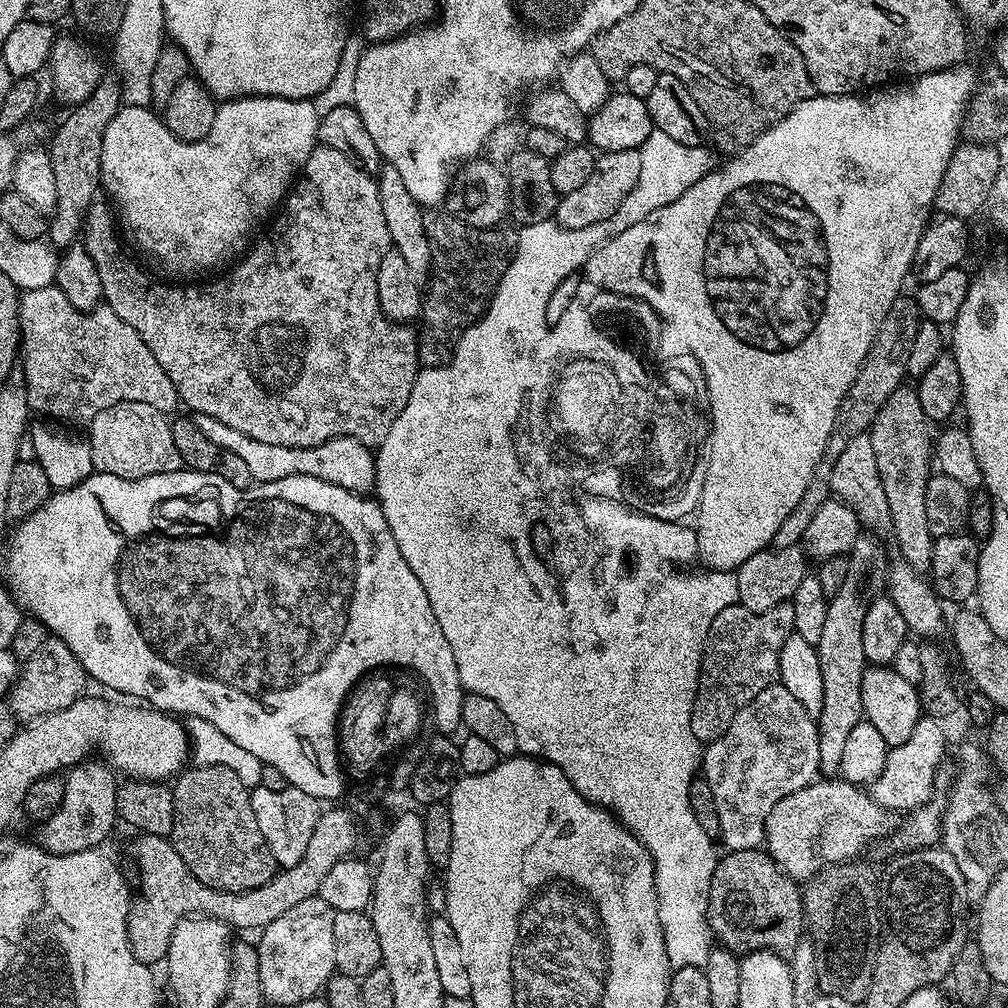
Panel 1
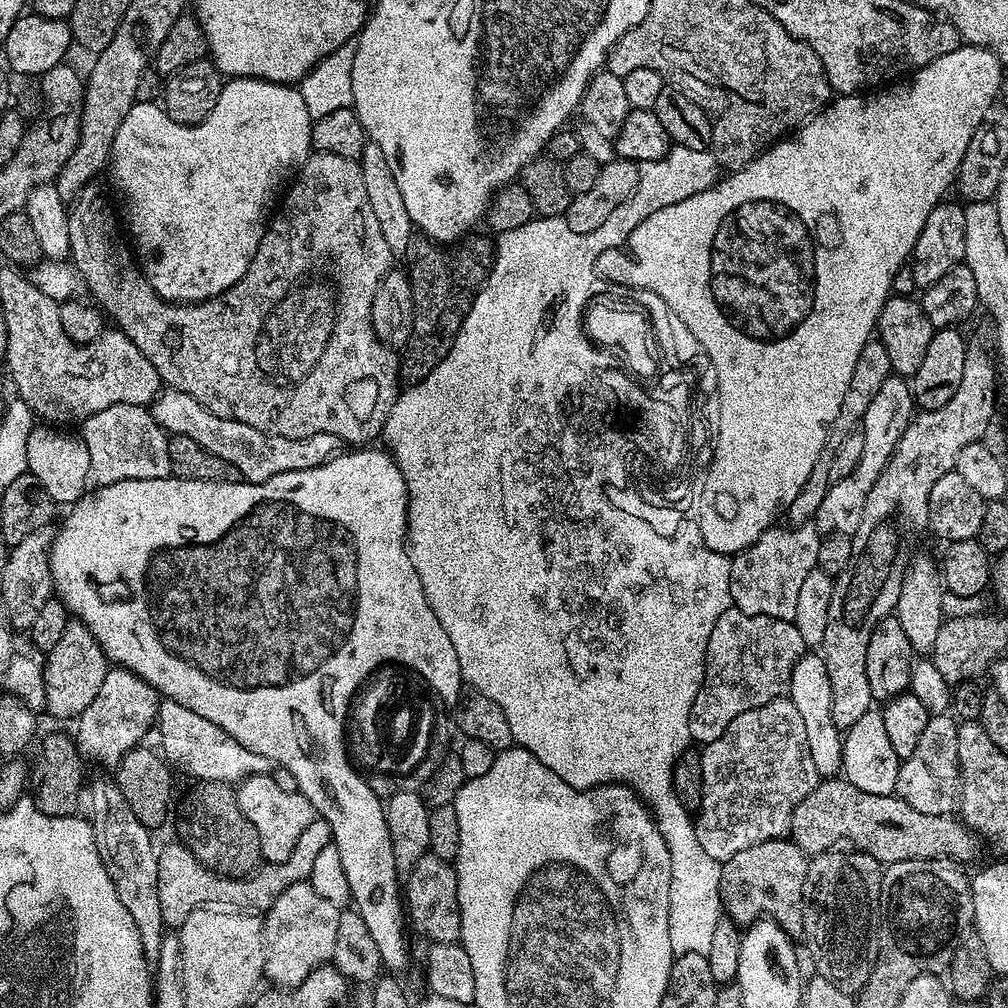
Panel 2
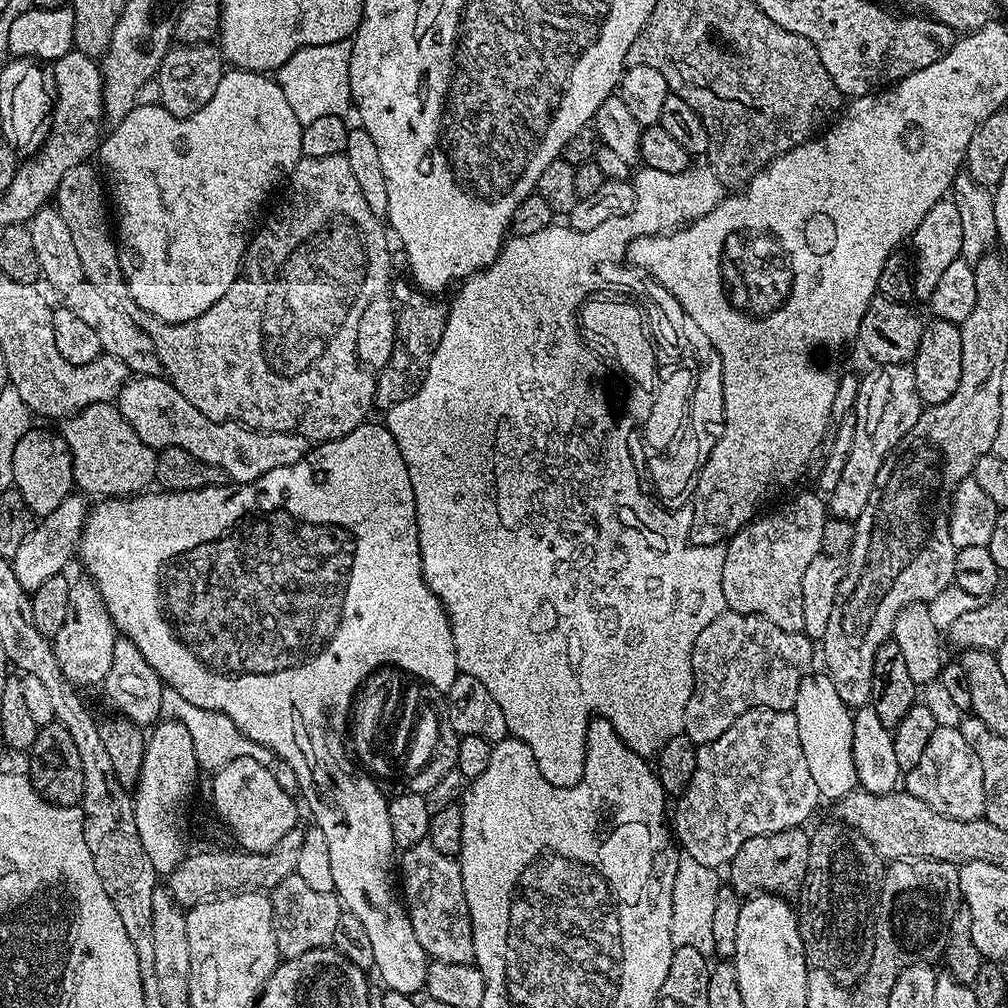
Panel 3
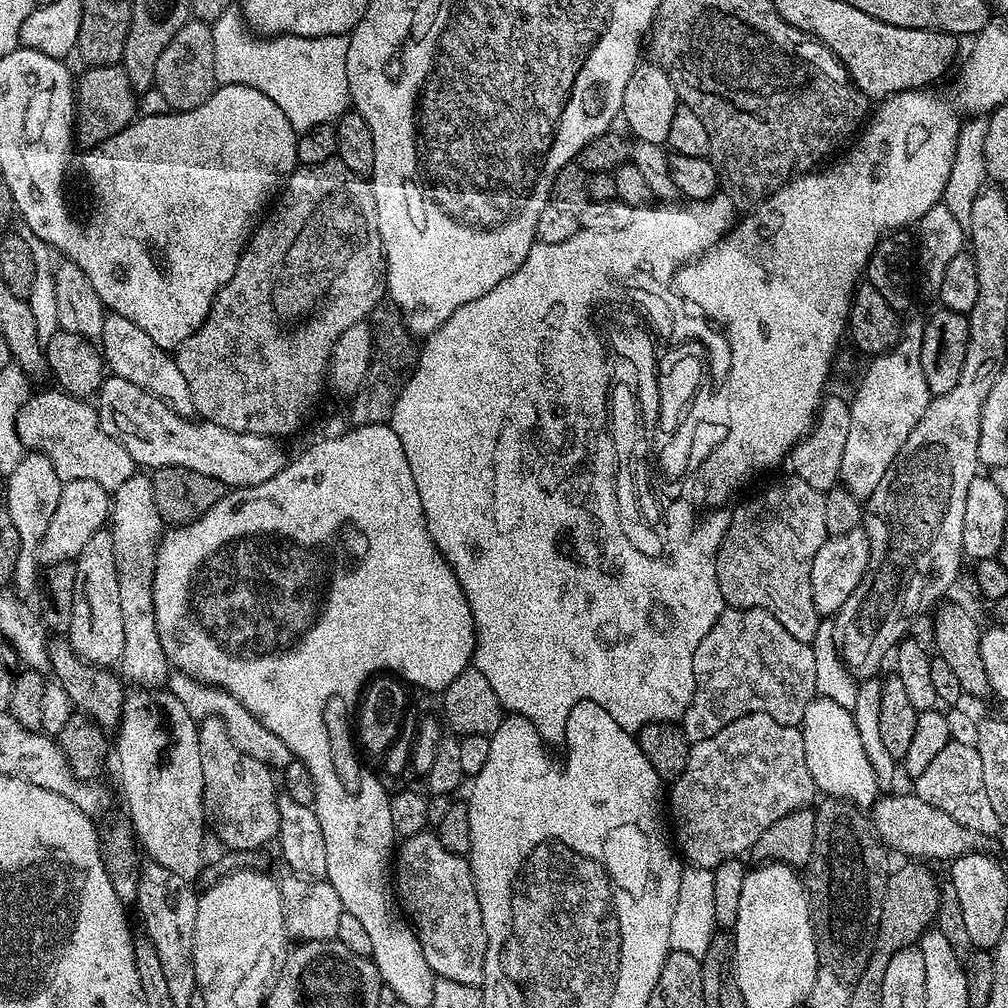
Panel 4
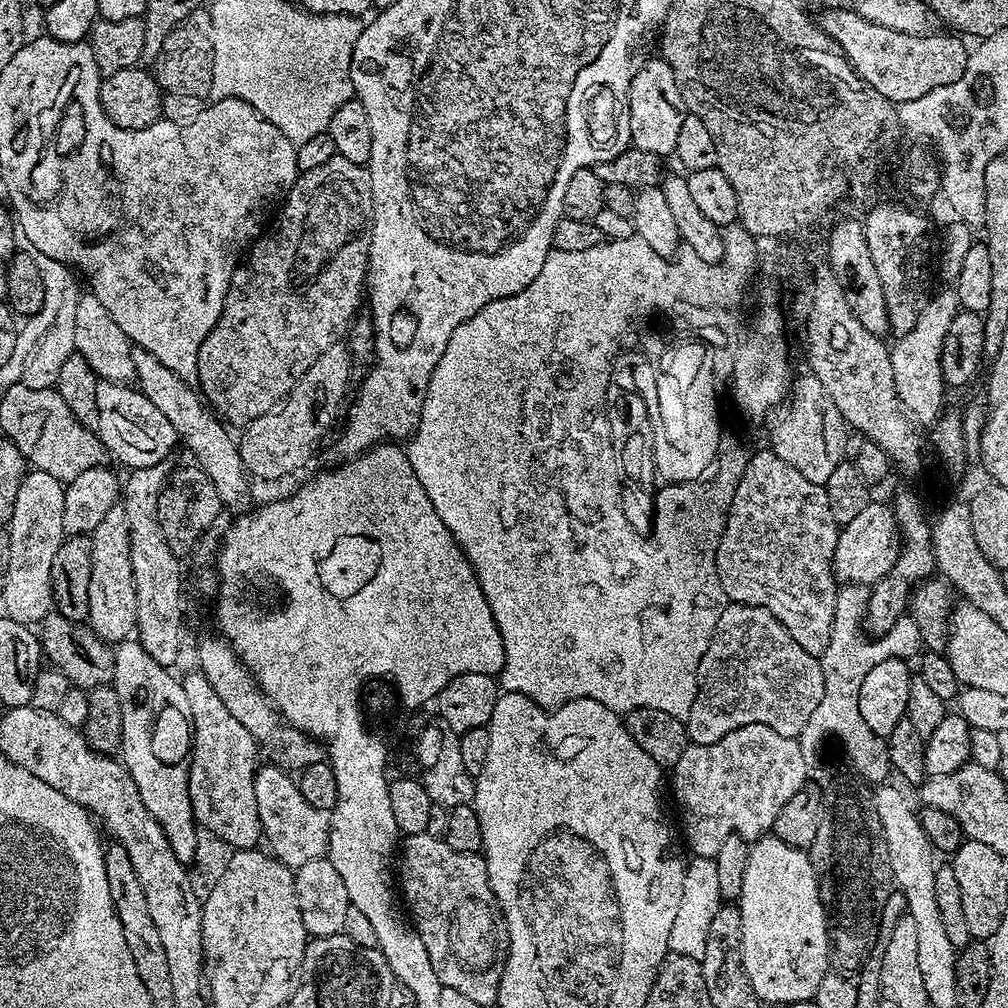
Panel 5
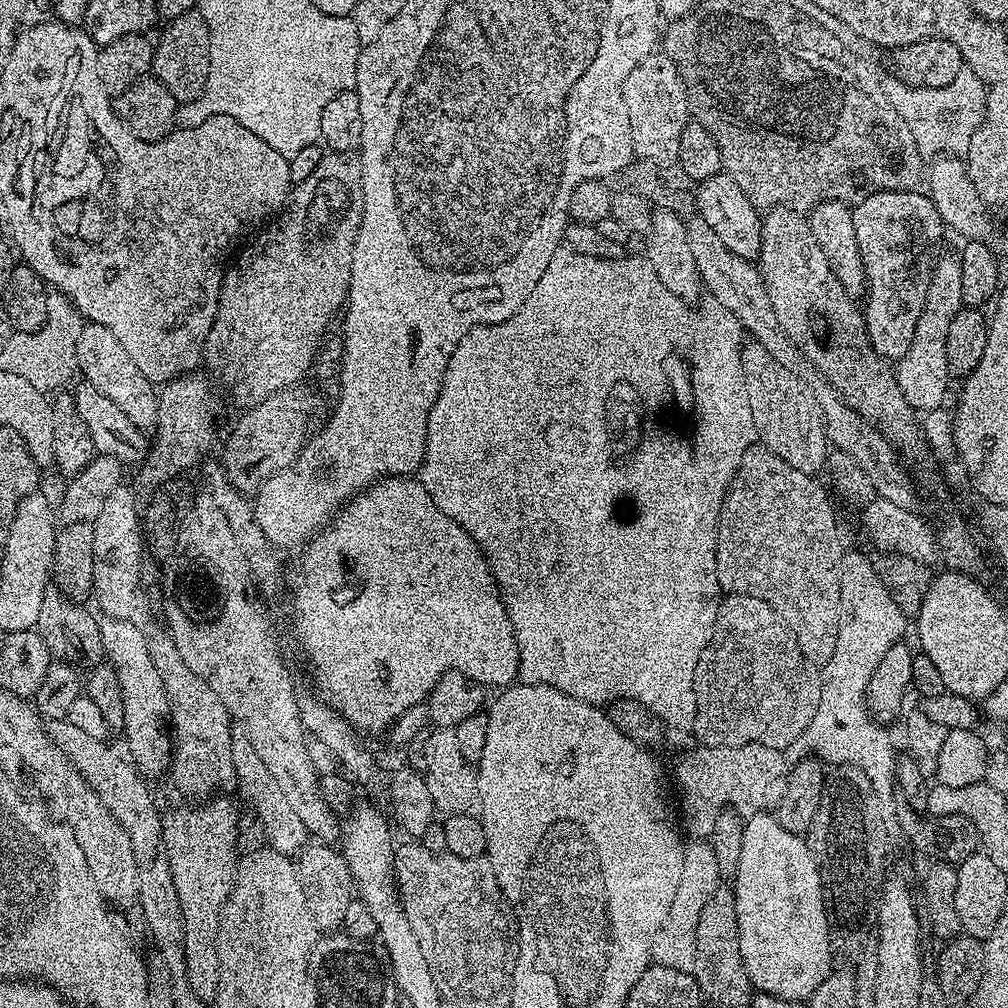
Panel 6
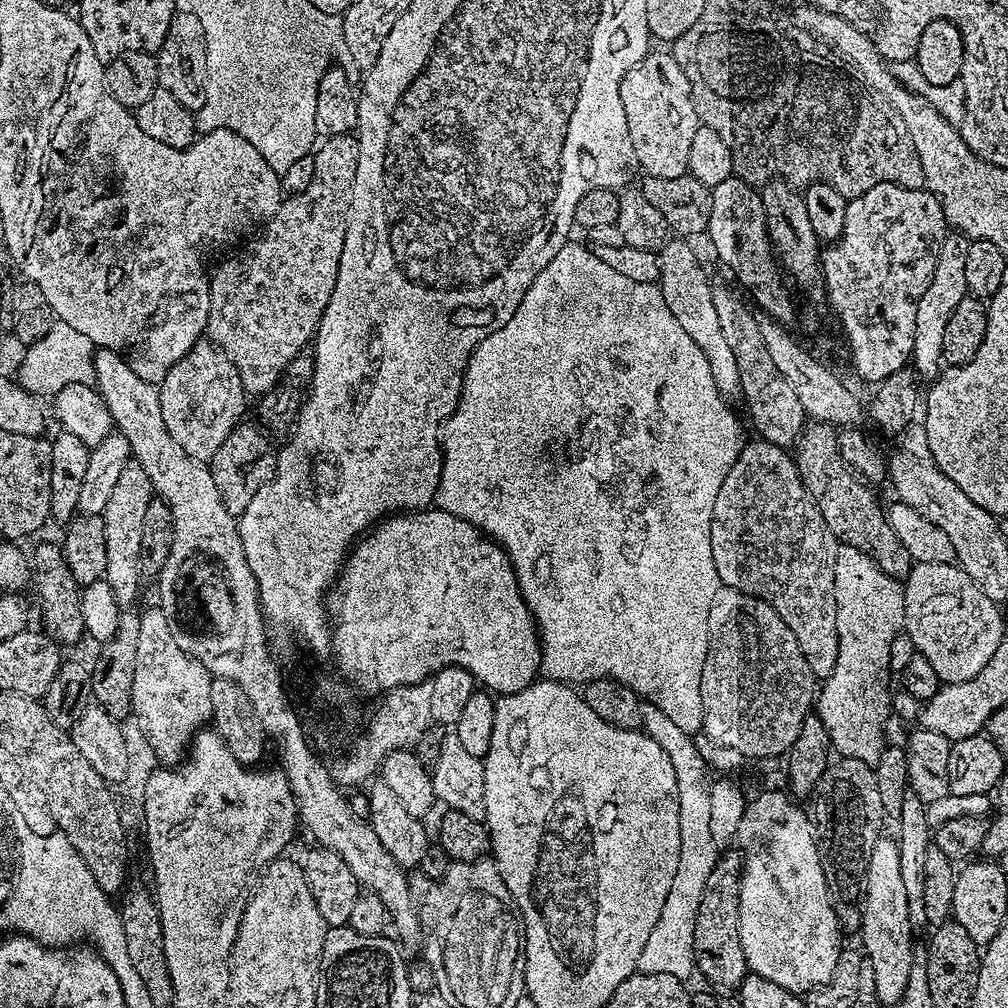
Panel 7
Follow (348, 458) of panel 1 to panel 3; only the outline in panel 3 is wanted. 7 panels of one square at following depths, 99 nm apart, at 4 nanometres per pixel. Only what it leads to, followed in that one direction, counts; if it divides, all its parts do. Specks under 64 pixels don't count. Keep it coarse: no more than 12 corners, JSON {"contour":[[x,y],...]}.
{"contour":[[160,374],[118,407],[146,446],[252,484],[310,450],[293,432],[219,424]]}

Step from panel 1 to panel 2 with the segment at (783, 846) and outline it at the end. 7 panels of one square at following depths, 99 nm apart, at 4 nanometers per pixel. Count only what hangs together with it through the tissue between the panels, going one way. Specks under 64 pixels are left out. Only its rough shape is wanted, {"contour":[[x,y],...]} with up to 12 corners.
{"contour":[[821,779],[792,812],[805,854],[845,845],[881,865],[972,860],[955,815]]}

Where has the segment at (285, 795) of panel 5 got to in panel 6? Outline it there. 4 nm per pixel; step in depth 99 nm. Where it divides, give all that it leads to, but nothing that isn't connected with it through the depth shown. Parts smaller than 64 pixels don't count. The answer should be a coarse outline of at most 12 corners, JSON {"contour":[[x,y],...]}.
{"contour":[[231,746],[237,787],[260,822],[265,843],[291,856],[310,840],[302,818],[255,753]]}

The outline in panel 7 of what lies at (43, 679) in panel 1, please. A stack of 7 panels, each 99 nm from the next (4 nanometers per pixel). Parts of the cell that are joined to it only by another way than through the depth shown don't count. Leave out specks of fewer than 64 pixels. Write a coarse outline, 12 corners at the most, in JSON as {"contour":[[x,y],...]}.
{"contour":[[126,462],[104,511],[104,579],[117,604],[140,592],[142,518],[154,499]]}

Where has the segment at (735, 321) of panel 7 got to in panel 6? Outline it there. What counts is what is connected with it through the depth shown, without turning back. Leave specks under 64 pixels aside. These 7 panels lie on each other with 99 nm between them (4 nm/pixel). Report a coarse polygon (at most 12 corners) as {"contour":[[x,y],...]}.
{"contour":[[757,340],[741,347],[759,443],[819,473],[830,445],[813,389]]}

